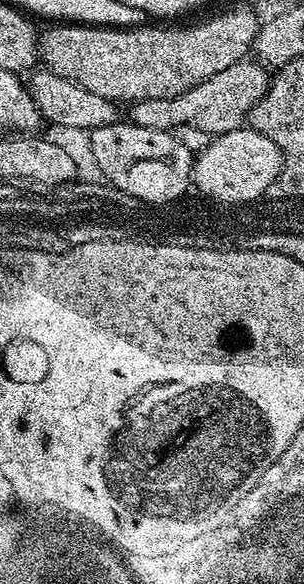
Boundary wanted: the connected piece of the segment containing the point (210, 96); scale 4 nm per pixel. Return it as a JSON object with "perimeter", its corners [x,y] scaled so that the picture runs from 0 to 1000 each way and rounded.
{"perimeter":[[[796,103],[760,110],[760,116],[734,116],[734,123],[707,123],[694,137],[668,137],[668,144],[641,144],[641,151],[589,164],[434,176],[421,183],[418,202],[457,219],[563,226],[589,212],[632,212],[638,219],[655,219],[694,233],[743,229],[763,223],[796,221],[809,214],[826,185],[852,178],[852,171],[878,158],[888,139],[888,122],[862,108],[842,103]]]}

